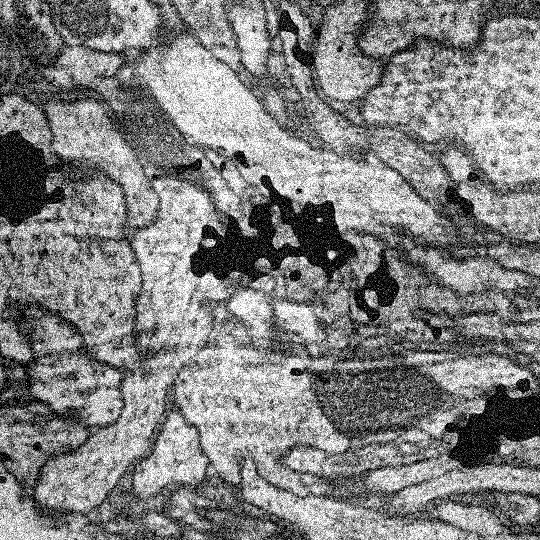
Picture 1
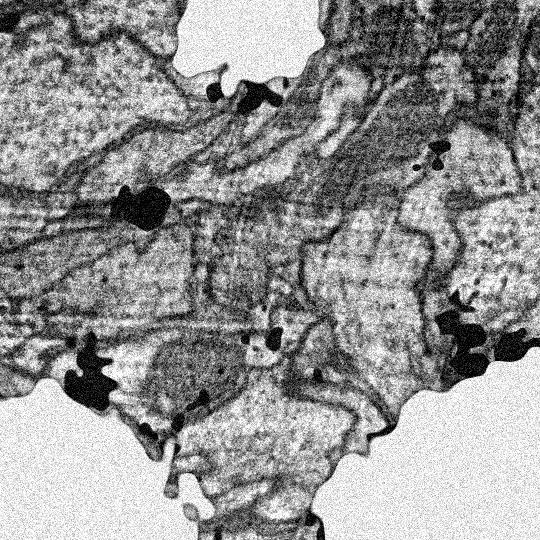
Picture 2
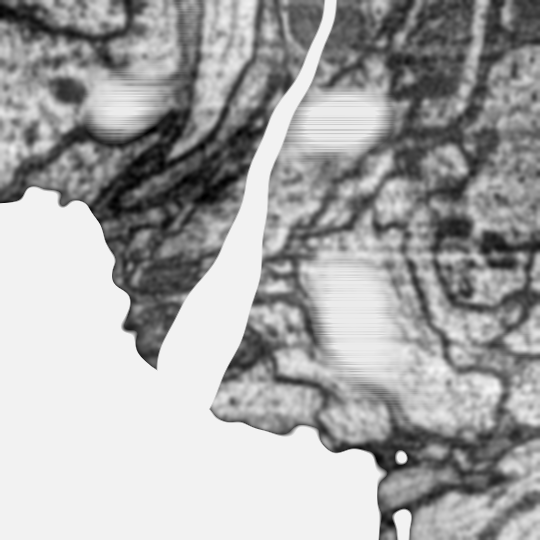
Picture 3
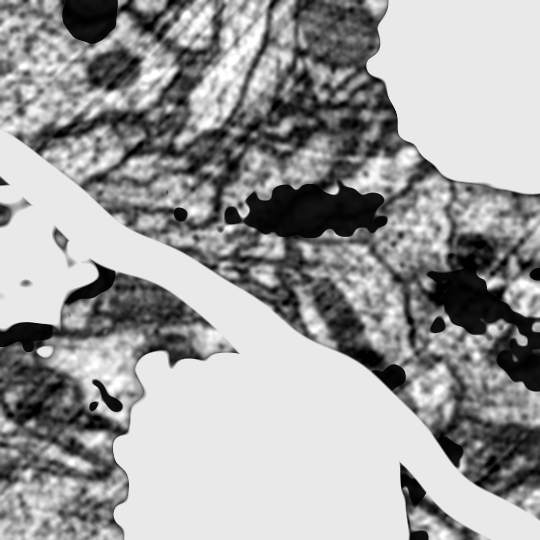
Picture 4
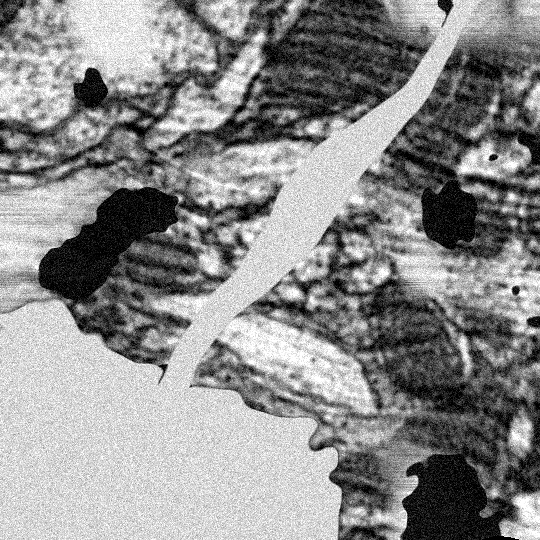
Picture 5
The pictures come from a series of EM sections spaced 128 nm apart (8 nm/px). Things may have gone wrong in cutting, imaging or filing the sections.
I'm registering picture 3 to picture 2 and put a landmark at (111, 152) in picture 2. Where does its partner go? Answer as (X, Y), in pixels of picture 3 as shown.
(41, 163)

